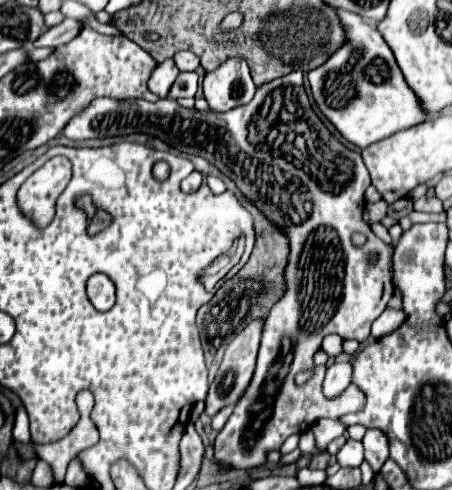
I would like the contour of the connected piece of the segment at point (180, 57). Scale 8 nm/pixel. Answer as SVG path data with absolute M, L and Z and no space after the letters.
M189 50L177 52L177 54L173 56L173 60L175 60L175 64L177 64L177 68L179 68L181 72L195 72L195 70L199 68L199 58L197 58L193 52L189 52Z

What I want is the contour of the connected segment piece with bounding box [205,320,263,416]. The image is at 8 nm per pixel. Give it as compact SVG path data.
M251 320L251 324L247 324L247 328L243 328L243 332L235 334L225 350L223 362L217 370L217 376L209 388L209 394L205 398L205 412L209 416L215 416L223 406L235 404L241 394L247 390L251 378L253 378L253 370L255 370L255 358L257 358L257 350L259 350L259 338L261 338L261 328L263 328L263 320Z

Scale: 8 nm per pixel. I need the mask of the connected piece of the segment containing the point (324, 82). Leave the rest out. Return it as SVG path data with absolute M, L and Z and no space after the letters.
M337 10L337 14L345 26L347 42L331 56L331 60L307 74L319 110L335 124L335 128L351 144L367 148L373 142L431 118L431 114L423 112L423 104L419 106L415 92L407 88L397 60L379 30L351 12Z

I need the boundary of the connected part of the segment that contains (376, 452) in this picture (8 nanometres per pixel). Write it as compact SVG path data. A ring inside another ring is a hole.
M369 428L363 438L363 446L365 446L365 460L371 464L375 472L379 472L385 460L389 458L387 436L383 436L383 432L379 432L377 428Z

